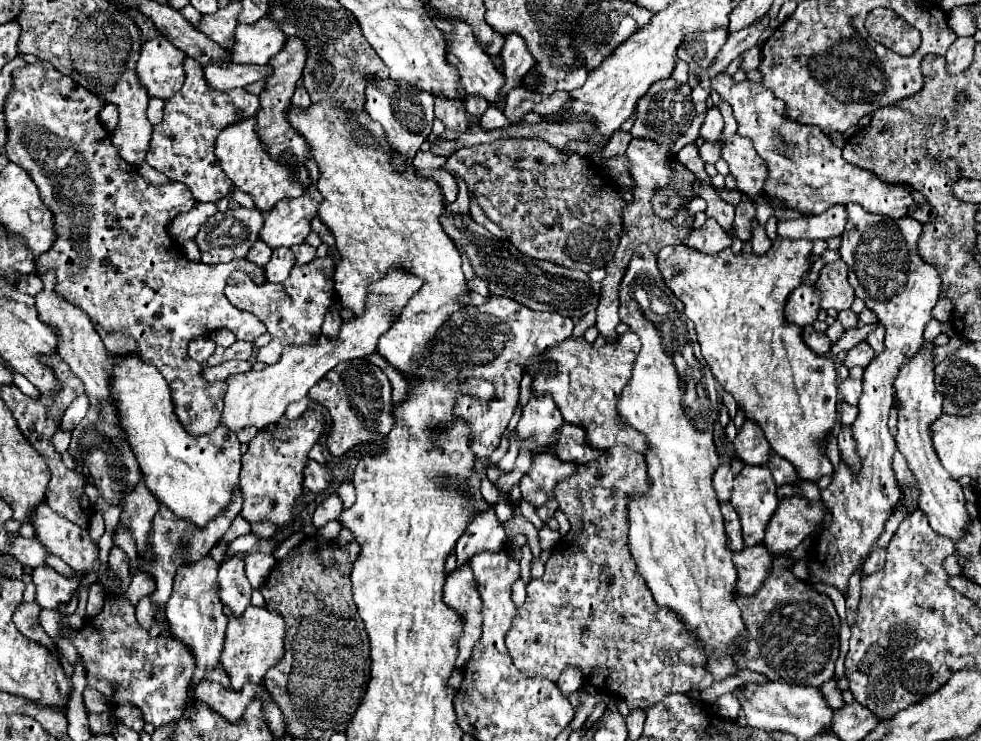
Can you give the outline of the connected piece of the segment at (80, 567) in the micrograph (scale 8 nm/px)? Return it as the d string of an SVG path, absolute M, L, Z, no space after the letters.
M45 502L37 504L37 508L33 508L31 516L29 516L29 524L33 526L35 530L35 536L37 540L41 540L43 548L53 554L53 556L59 556L65 564L69 564L73 570L77 572L89 572L89 570L95 570L99 574L99 548L91 542L89 538L89 530L65 520L63 516L59 516L57 512L53 512Z

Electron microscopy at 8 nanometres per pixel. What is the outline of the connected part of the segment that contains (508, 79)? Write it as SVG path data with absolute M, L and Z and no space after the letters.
M509 34L505 40L505 46L501 48L499 58L503 60L503 76L505 76L505 90L509 92L511 88L519 86L521 80L525 78L525 74L531 70L533 66L533 56L529 54L525 42L515 36Z

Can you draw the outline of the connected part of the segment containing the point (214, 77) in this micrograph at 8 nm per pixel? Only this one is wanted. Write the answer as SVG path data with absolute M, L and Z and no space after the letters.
M207 64L201 66L205 72L205 82L209 88L219 90L219 92L229 92L233 88L243 88L247 84L253 84L257 80L263 80L273 72L269 64L265 66L253 66L253 64L229 64L229 66L219 66L219 64Z

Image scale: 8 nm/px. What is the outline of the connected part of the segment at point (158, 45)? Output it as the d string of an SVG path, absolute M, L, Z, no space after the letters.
M155 38L141 46L135 72L143 88L147 88L149 98L169 100L179 92L185 82L183 60L185 52L169 44L165 38Z

